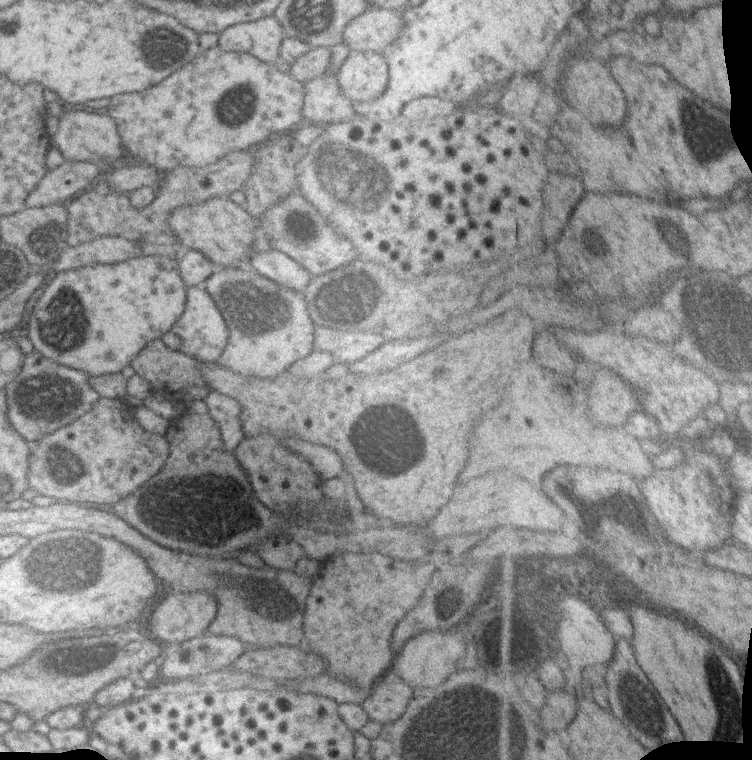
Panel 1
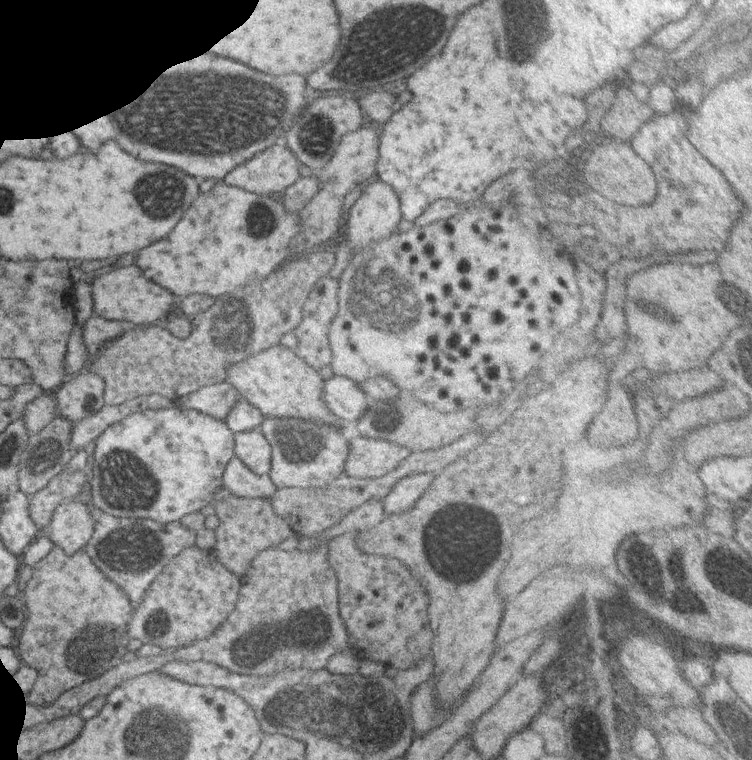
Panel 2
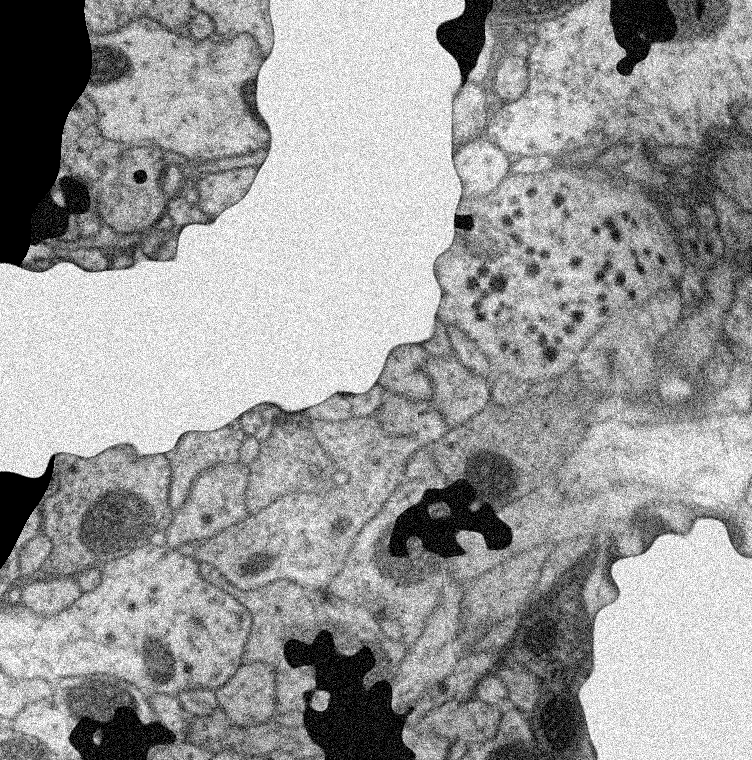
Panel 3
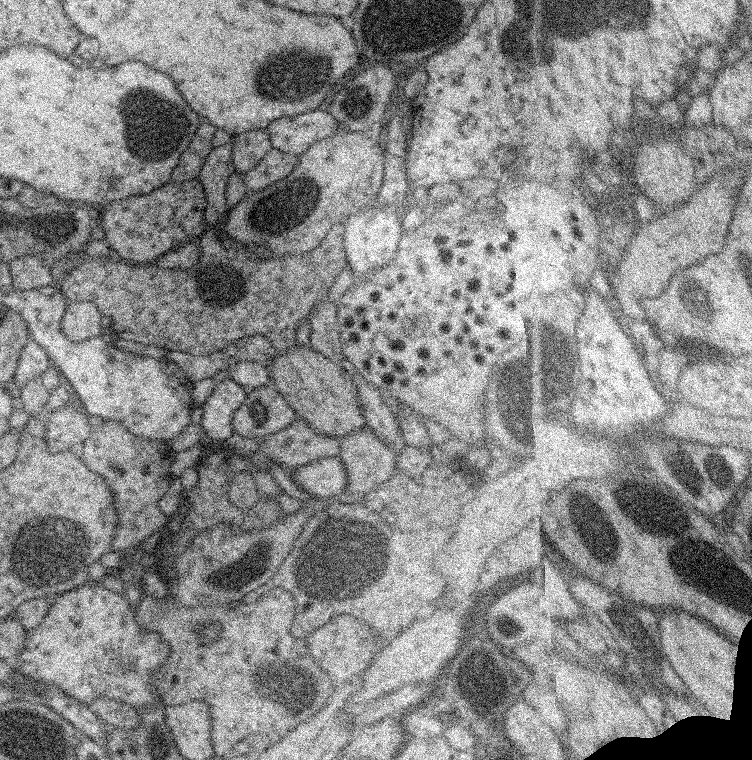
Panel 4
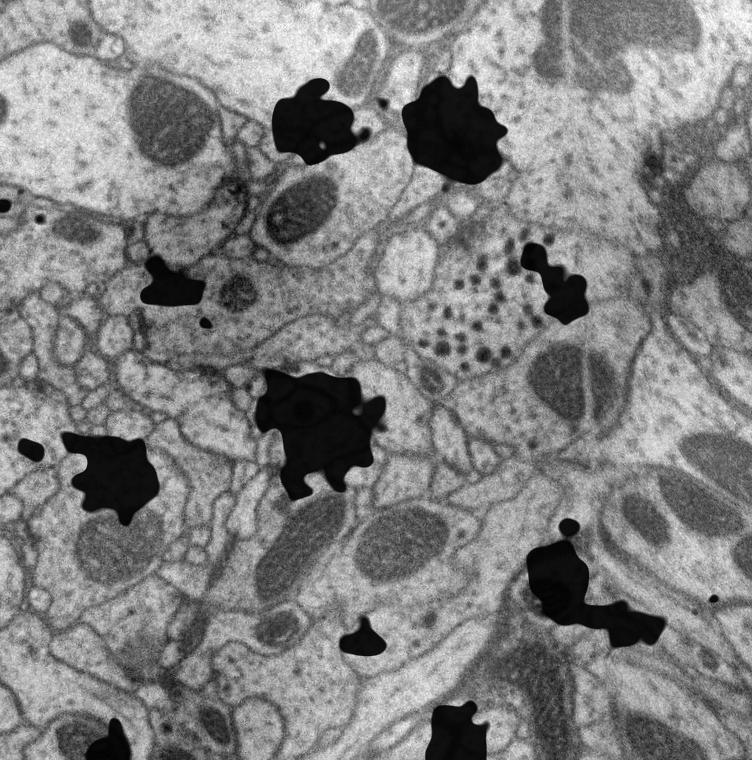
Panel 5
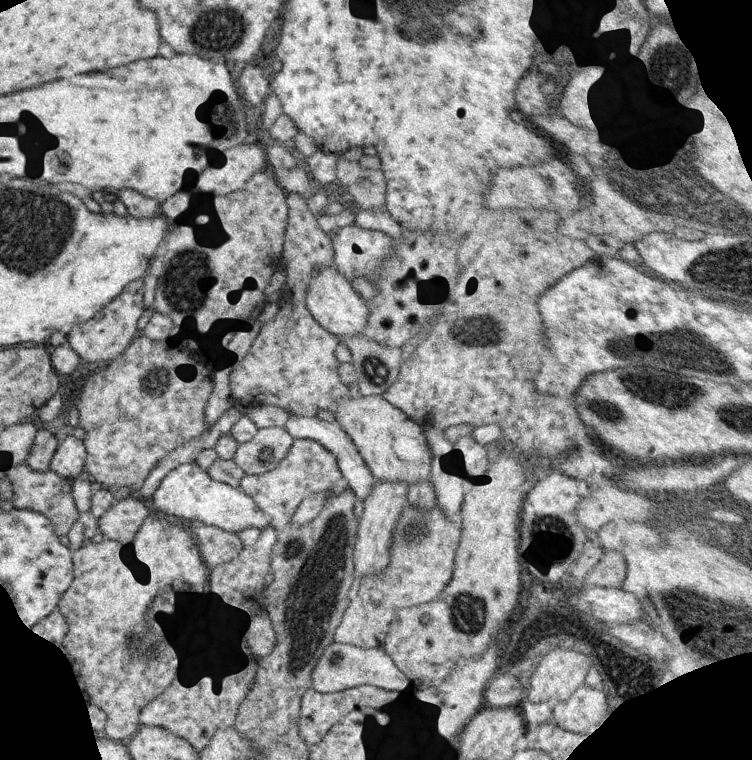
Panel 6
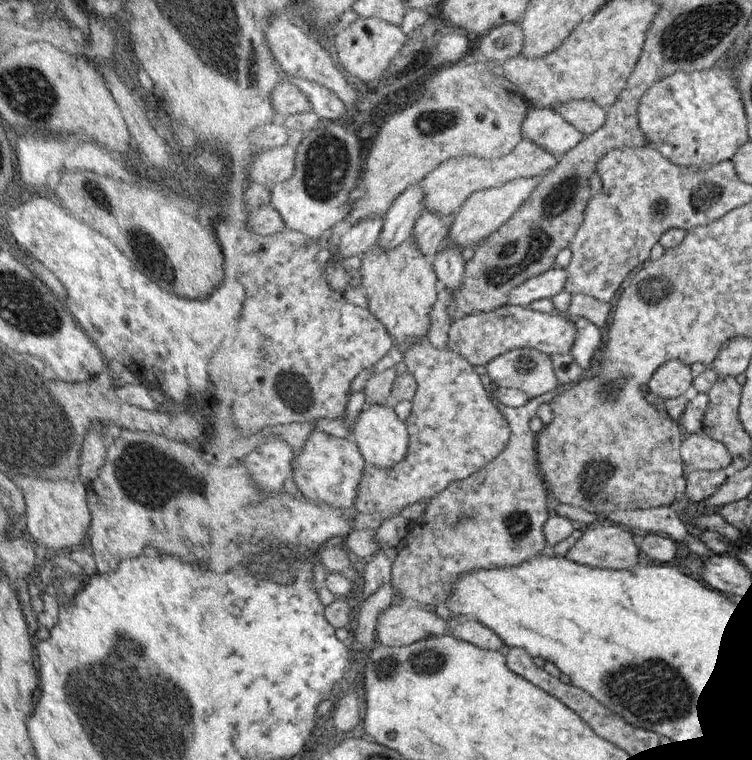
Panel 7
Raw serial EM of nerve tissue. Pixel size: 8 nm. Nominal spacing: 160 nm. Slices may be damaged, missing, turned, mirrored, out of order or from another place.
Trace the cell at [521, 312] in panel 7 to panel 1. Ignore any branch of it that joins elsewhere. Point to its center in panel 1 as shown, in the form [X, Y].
[344, 347]

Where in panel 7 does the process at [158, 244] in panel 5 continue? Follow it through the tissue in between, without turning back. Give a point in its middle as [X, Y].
[610, 546]

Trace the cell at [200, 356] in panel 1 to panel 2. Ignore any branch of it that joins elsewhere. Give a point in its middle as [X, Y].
[250, 447]

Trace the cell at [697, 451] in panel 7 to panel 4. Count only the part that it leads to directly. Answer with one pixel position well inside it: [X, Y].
[79, 321]

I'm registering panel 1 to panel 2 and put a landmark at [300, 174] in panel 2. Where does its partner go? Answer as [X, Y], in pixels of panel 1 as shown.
[300, 54]

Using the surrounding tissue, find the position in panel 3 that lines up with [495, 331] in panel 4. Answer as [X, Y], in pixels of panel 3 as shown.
[580, 300]

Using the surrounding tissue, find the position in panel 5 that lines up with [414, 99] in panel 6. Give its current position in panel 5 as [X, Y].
[563, 136]

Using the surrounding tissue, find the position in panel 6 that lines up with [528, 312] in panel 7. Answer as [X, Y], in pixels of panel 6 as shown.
[285, 507]

